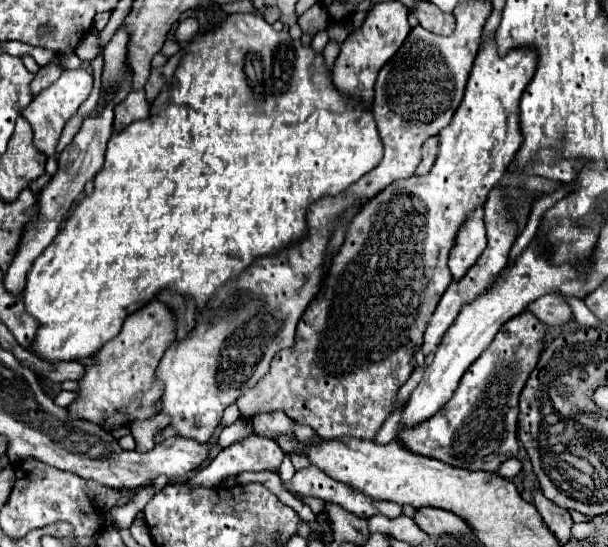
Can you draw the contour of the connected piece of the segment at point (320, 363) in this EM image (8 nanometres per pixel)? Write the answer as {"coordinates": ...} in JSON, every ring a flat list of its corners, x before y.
{"coordinates":[[494,34,484,38,468,78,464,100,452,122,440,130,440,152,430,174,396,180,352,218,344,244,332,258,330,276,298,322,298,346,280,350,272,360,270,372,238,398,242,416,252,418,260,412,284,410,294,422,314,426,314,432,326,440,342,436,374,440,392,412,398,390,414,370,414,352,422,344,424,330,452,282,446,256,454,238,466,216,486,202,490,188,500,182,522,144,518,106,536,66,538,52,534,48,518,48,500,56]]}

